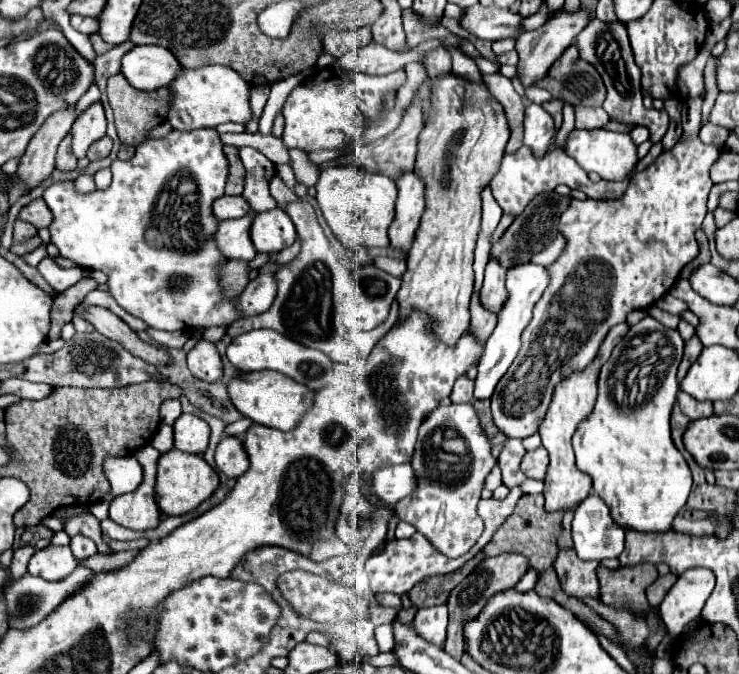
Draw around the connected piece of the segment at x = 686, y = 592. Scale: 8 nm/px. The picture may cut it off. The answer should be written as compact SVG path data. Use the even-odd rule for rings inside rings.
M692 567L678 575L676 583L660 603L660 615L672 637L678 637L684 627L700 617L700 611L714 589L714 575L704 567Z

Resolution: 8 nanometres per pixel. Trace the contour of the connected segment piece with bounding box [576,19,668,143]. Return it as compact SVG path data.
M594 19L576 37L576 45L580 49L580 57L586 59L588 63L592 63L604 79L608 95L606 95L606 101L604 101L602 109L608 113L608 117L612 121L618 121L618 123L624 123L624 125L630 125L630 127L644 125L644 127L650 129L650 141L654 141L654 143L662 141L662 137L668 129L668 113L666 111L656 111L656 109L646 109L642 105L640 69L634 63L634 55L630 51L630 43L628 43L628 35L626 35L624 25L622 23L606 25L602 21Z

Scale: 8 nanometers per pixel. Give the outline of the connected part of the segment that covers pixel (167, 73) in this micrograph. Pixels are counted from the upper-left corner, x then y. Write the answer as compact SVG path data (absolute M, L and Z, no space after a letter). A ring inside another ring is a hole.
M136 45L122 57L120 73L132 87L152 91L168 87L180 69L180 63L168 49L158 45Z

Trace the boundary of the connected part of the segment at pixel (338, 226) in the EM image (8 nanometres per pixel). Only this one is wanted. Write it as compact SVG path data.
M352 165L326 167L316 183L316 201L328 227L334 237L352 251L360 251L362 247L386 247L390 243L388 225L394 219L396 197L398 187L390 177Z

